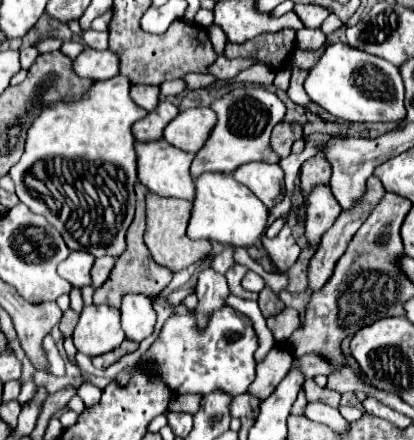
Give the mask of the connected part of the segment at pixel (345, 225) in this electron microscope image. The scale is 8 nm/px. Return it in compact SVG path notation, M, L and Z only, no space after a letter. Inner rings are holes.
M376 176L368 178L366 194L356 204L356 208L352 208L352 212L342 212L340 218L336 220L336 224L324 234L320 248L316 250L316 254L312 256L310 266L308 266L308 288L312 292L318 292L330 280L334 266L336 266L338 258L346 252L348 242L352 240L354 232L364 224L364 220L368 218L368 214L372 212L372 208L380 202L380 198L384 194L386 192L384 192L380 180L376 180Z

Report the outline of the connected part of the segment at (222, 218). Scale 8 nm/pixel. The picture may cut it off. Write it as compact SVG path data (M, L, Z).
M208 174L196 178L196 200L188 224L192 240L214 240L234 248L262 248L262 234L268 226L268 208L230 174Z

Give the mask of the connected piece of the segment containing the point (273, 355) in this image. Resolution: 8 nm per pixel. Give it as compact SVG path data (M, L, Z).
M276 344L268 352L268 356L256 364L256 376L248 392L264 400L264 396L270 396L270 392L274 392L276 384L280 384L280 380L288 374L290 368L292 368L292 352L286 346Z

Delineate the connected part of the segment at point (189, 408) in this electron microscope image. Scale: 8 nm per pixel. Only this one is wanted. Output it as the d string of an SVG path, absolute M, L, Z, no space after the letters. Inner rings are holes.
M176 394L170 400L170 410L196 414L198 412L198 402L200 402L200 396L198 394Z

